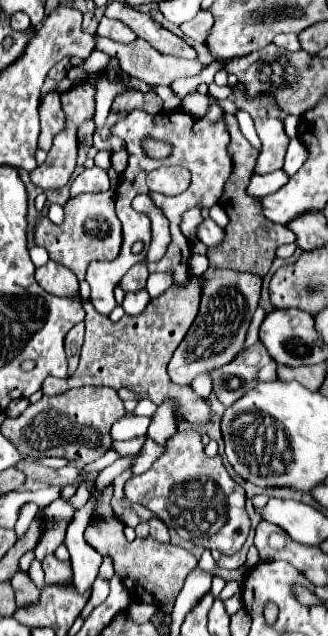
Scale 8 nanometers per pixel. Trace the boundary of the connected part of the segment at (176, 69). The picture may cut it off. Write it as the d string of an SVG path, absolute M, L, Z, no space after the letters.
M94 35L96 49L120 59L120 65L128 75L134 75L146 83L166 83L172 85L180 77L196 77L202 73L204 65L200 61L174 59L154 51L146 41L136 39L130 45L116 45L112 39Z

